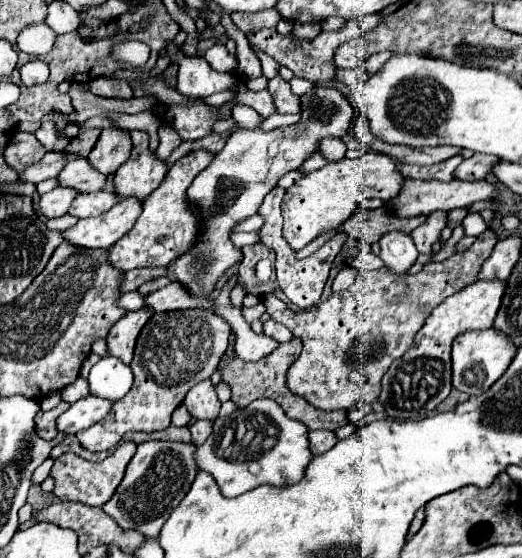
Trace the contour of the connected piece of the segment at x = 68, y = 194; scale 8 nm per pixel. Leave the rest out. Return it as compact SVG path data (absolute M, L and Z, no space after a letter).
M56 187L44 195L40 195L40 203L38 209L44 217L52 219L52 217L62 217L68 213L70 203L74 201L78 193L74 189L64 189L64 187Z

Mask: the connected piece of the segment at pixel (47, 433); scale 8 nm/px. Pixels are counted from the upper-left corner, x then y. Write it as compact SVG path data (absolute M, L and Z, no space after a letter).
M62 401L56 409L52 409L52 411L48 411L48 413L40 411L40 413L36 415L36 433L38 433L38 437L44 437L44 441L52 441L52 439L56 437L56 419L58 419L68 407L70 407L70 403Z

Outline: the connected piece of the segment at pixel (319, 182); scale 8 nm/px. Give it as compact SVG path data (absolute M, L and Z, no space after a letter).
M368 151L356 161L344 157L338 163L326 163L322 169L304 175L290 189L286 189L282 201L284 209L282 233L288 245L294 251L298 251L312 239L316 239L320 233L340 227L362 199L378 197L382 201L388 201L390 197L396 197L404 181L404 177L396 171L396 165L398 165L396 159L376 151Z

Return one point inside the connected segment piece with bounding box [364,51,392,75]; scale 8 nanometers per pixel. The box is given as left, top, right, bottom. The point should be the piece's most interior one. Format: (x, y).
(374, 63)

